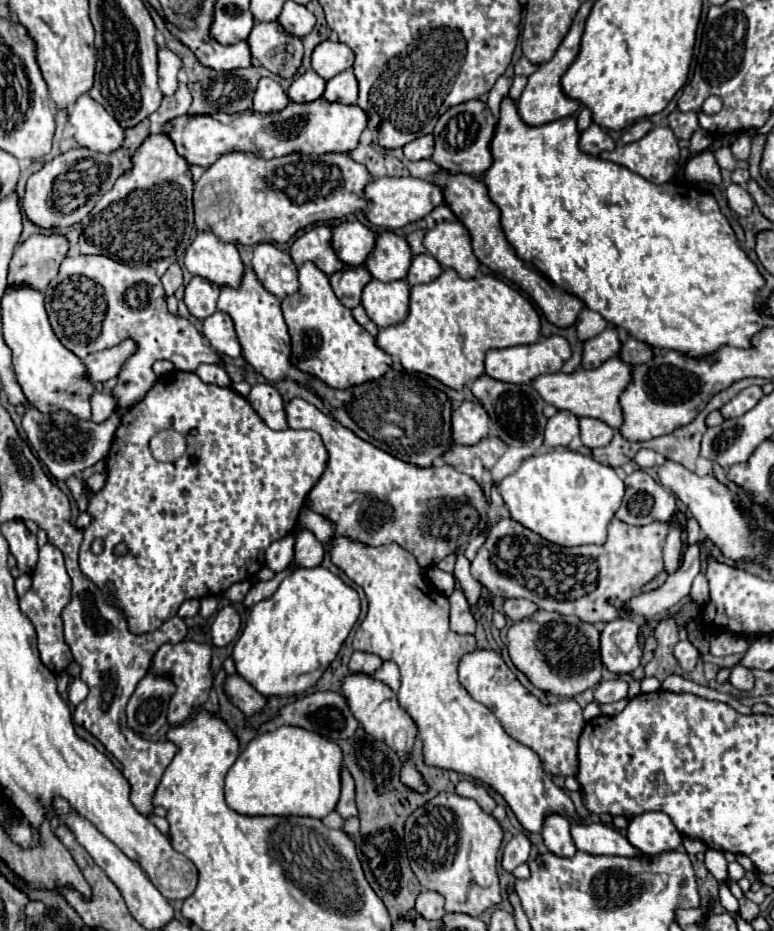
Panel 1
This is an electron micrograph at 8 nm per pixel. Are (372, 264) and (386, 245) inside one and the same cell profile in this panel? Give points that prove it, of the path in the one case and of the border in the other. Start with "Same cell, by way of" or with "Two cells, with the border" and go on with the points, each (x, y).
Same cell, by way of (383, 266), (394, 254)

